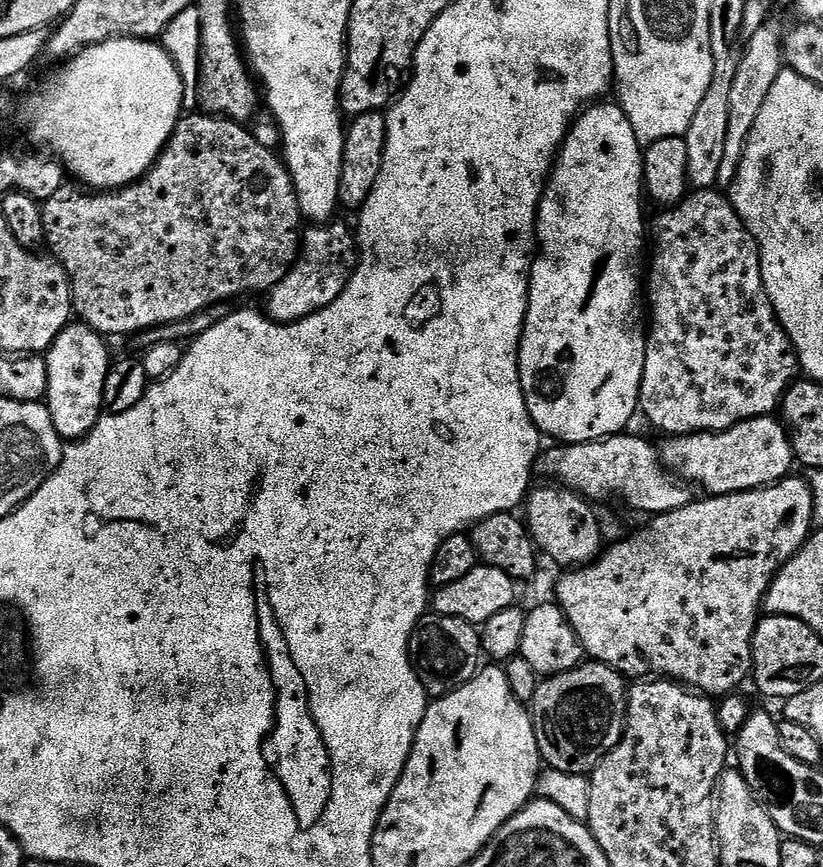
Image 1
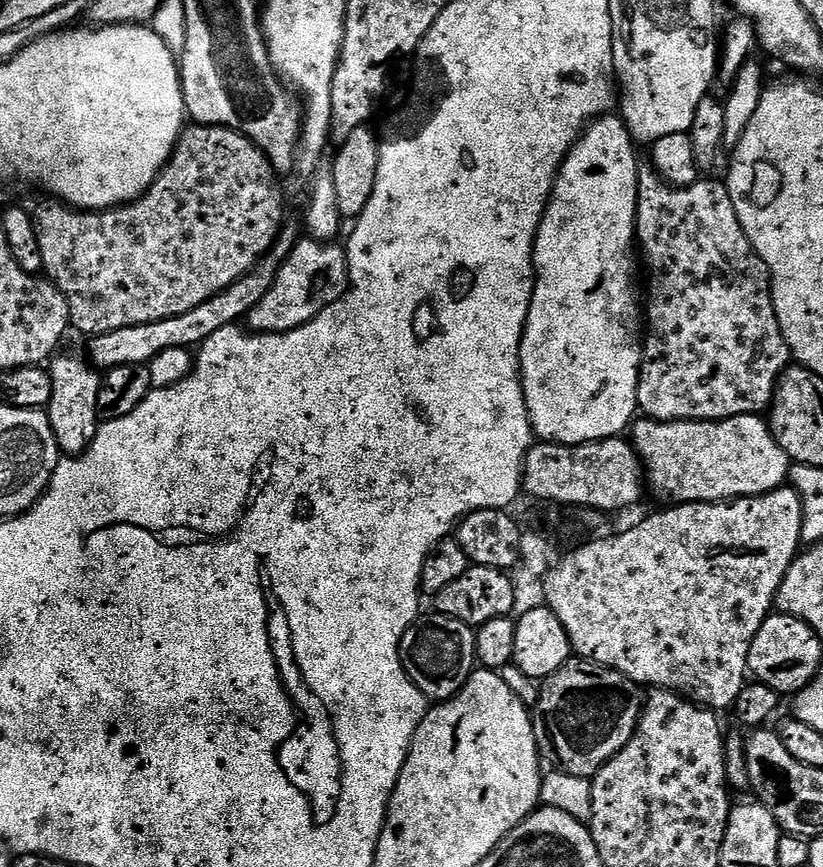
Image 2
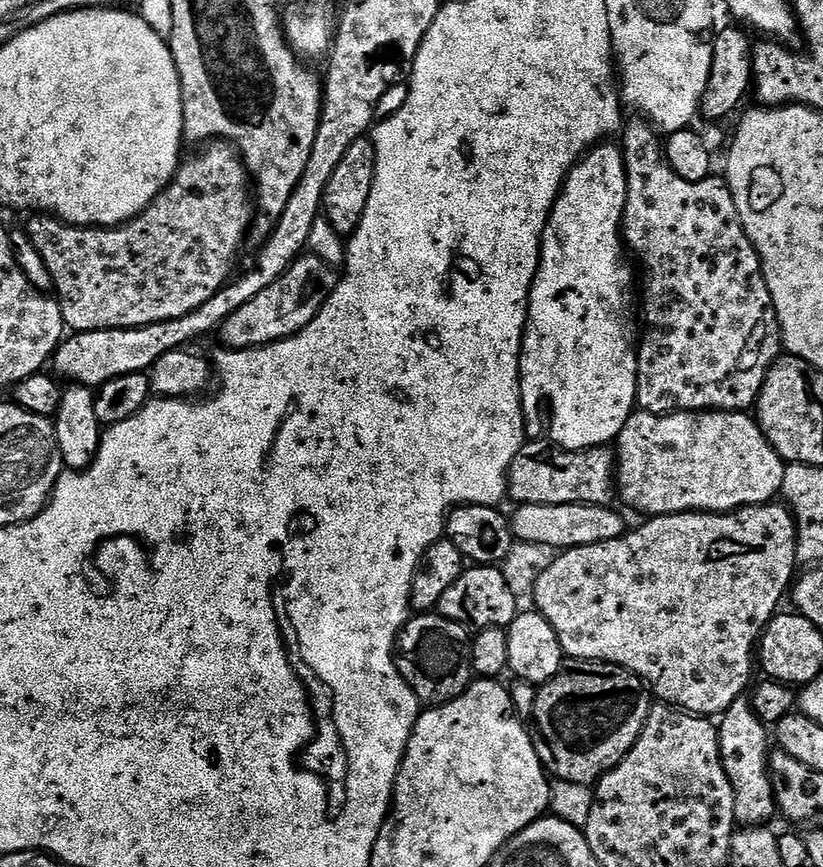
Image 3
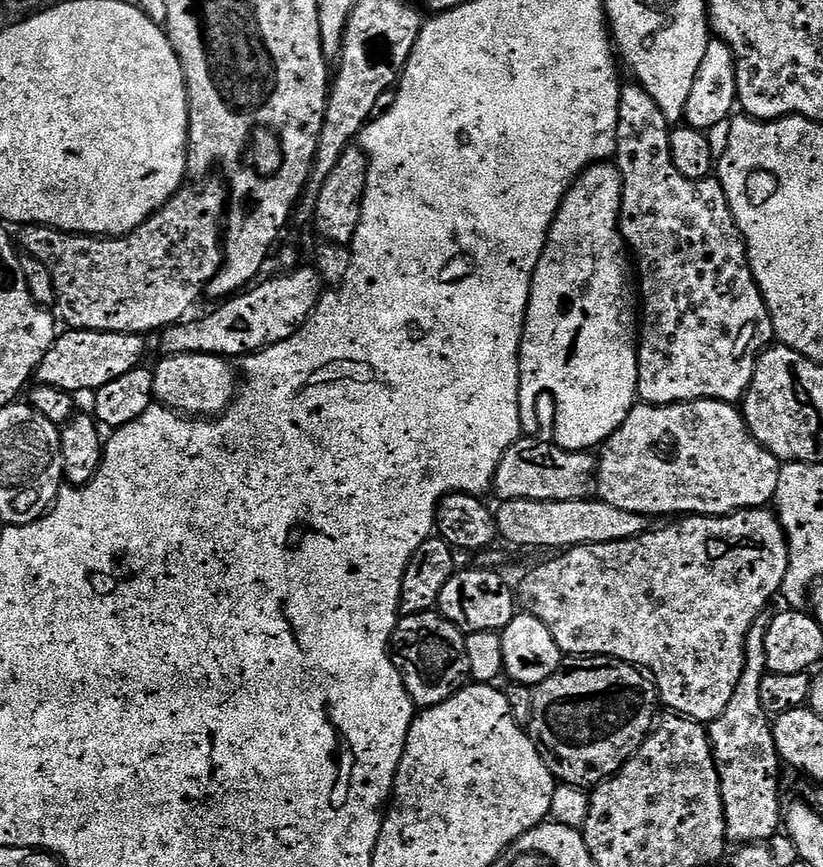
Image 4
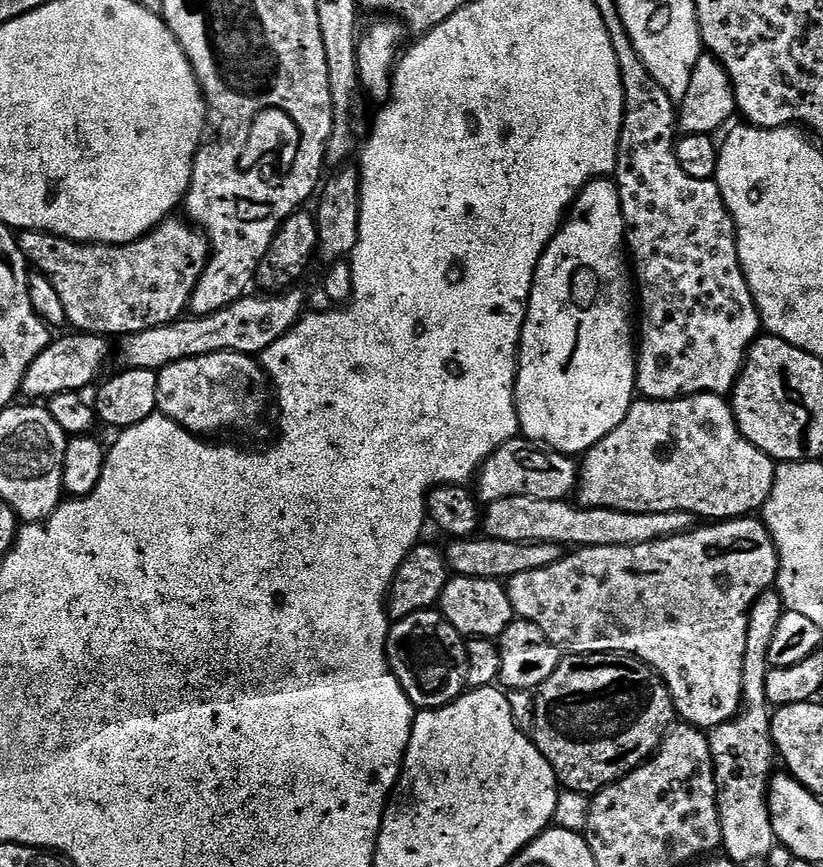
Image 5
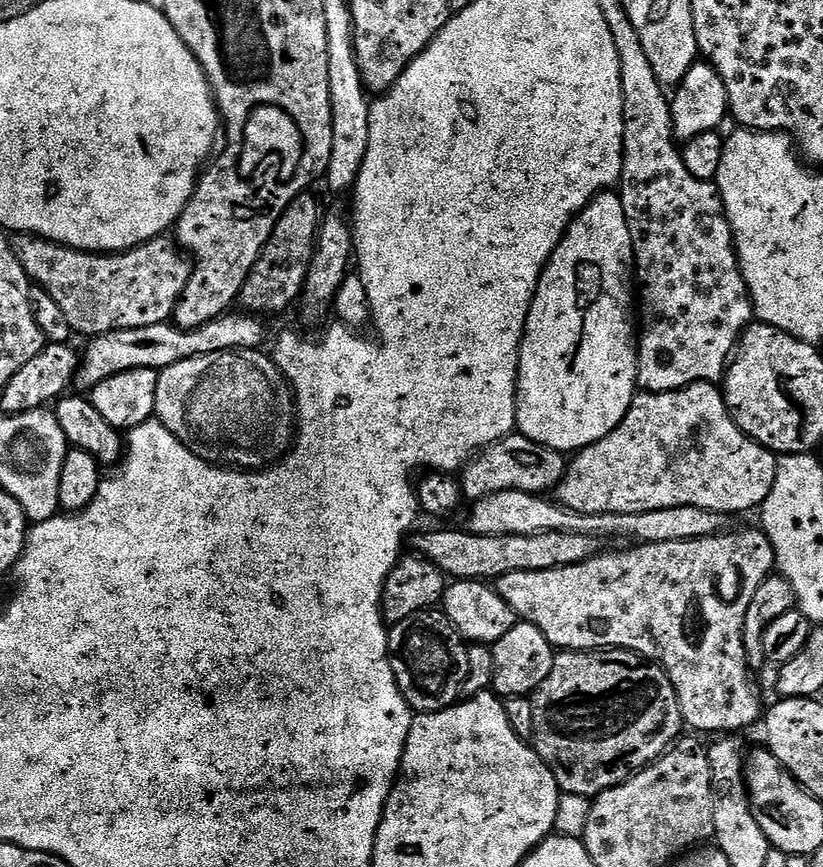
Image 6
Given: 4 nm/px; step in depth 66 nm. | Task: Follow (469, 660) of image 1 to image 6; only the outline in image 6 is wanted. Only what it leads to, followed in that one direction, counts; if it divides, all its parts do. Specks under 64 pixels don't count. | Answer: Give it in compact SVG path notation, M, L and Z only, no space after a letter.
M429 610L419 612L402 622L391 625L388 634L388 661L392 667L392 673L400 693L408 703L413 713L440 712L444 708L450 708L457 703L462 696L462 668L456 665L456 659L465 655L466 648L460 639L460 635L452 629L452 624L443 611Z

